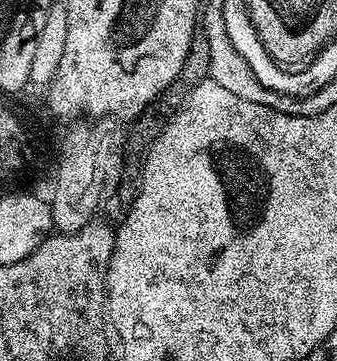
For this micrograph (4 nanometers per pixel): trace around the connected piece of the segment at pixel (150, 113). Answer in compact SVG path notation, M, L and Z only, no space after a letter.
M197 28L194 32L193 42L190 43L189 54L186 56L185 66L182 67L181 74L141 115L137 116L128 125L126 134L124 135L123 164L120 168L119 175L116 177L115 187L115 195L117 194L117 202L121 206L120 209L126 210L131 208L133 202L136 201L137 194L140 193L142 166L147 158L148 151L155 143L156 137L162 134L165 126L176 115L181 105L187 101L189 94L193 92L200 82L210 77L211 68L209 40L203 30Z

